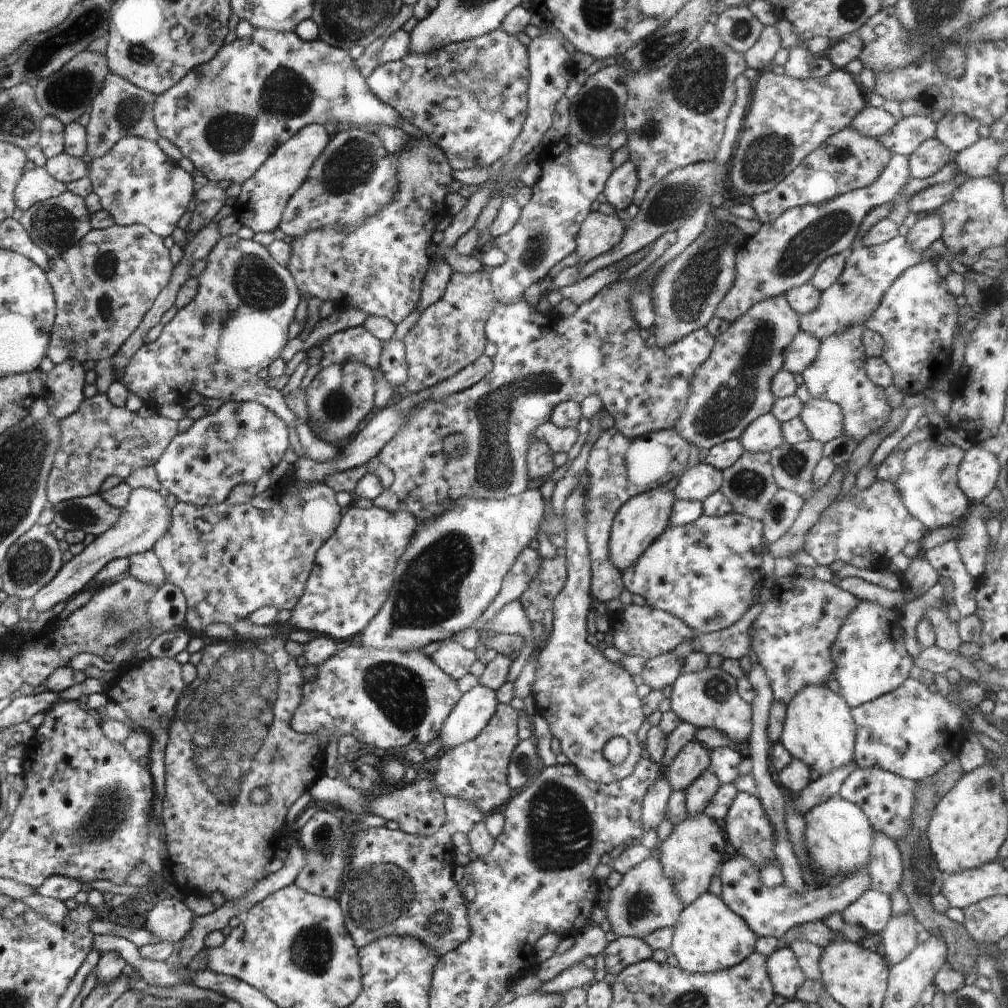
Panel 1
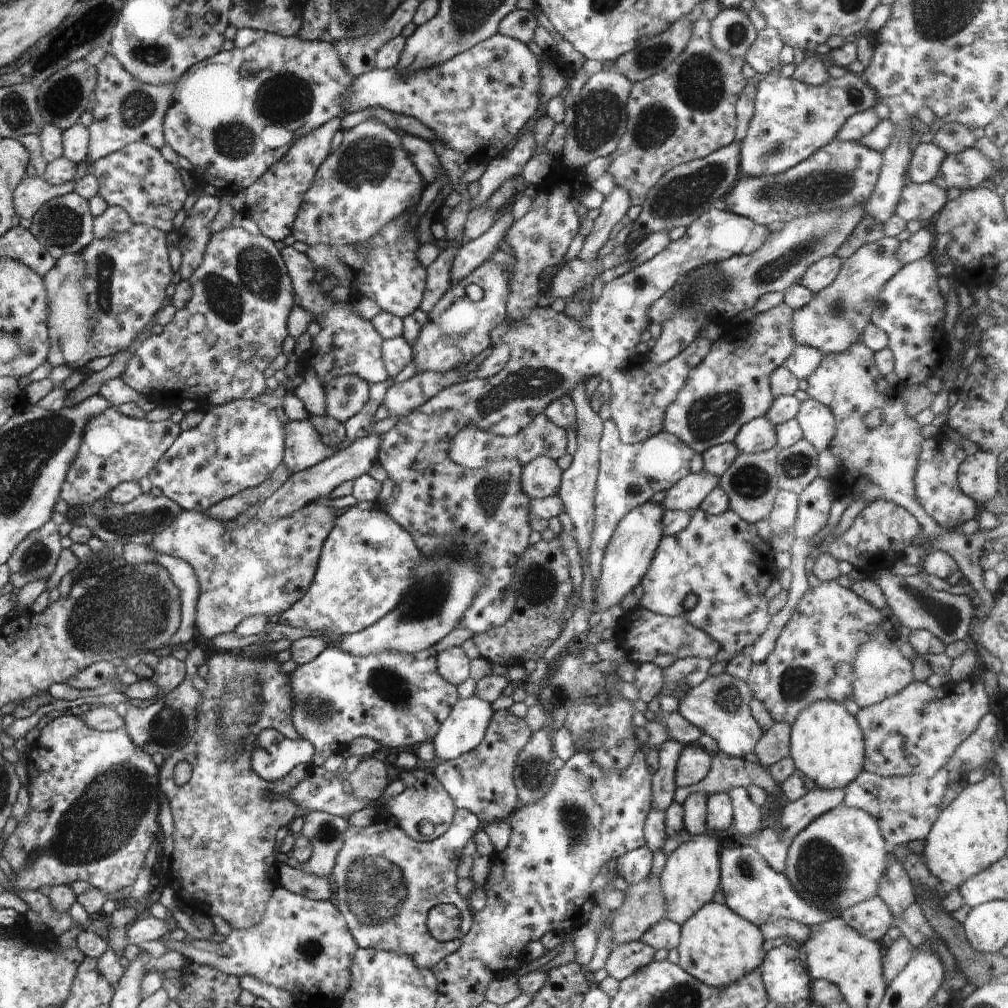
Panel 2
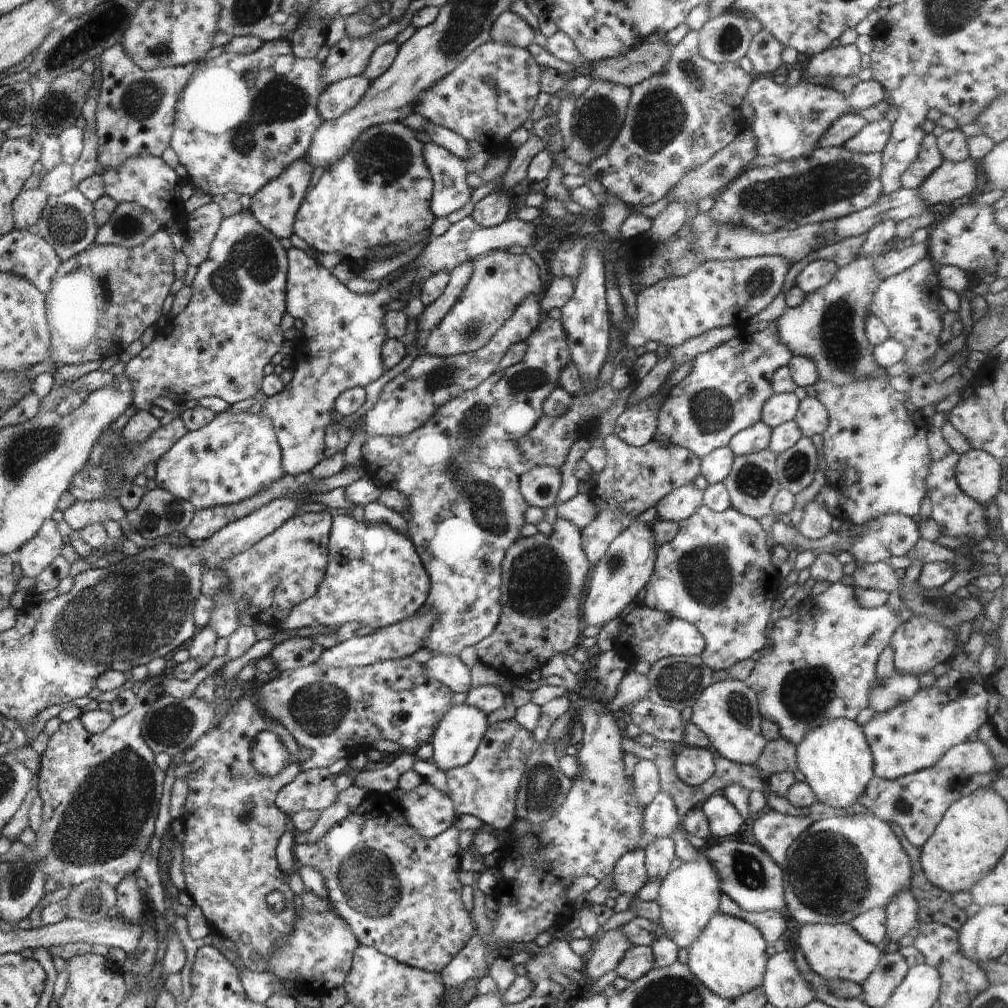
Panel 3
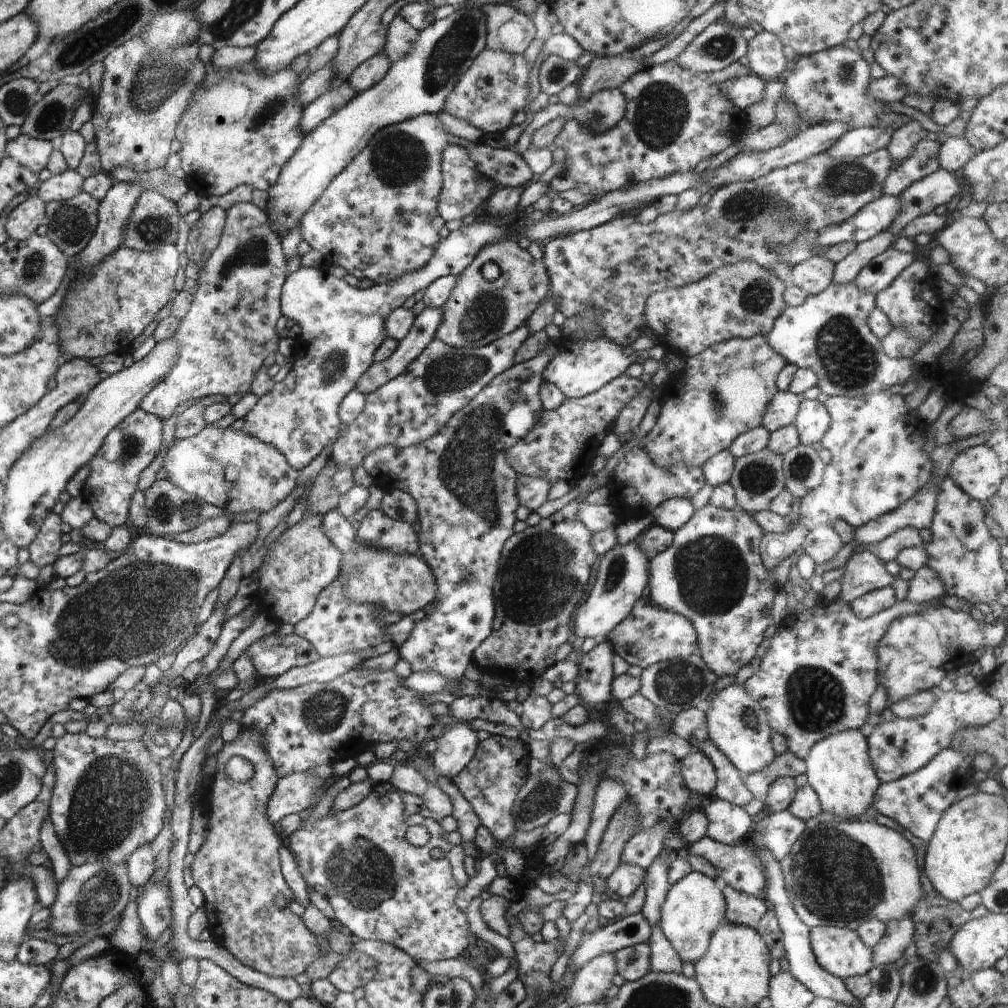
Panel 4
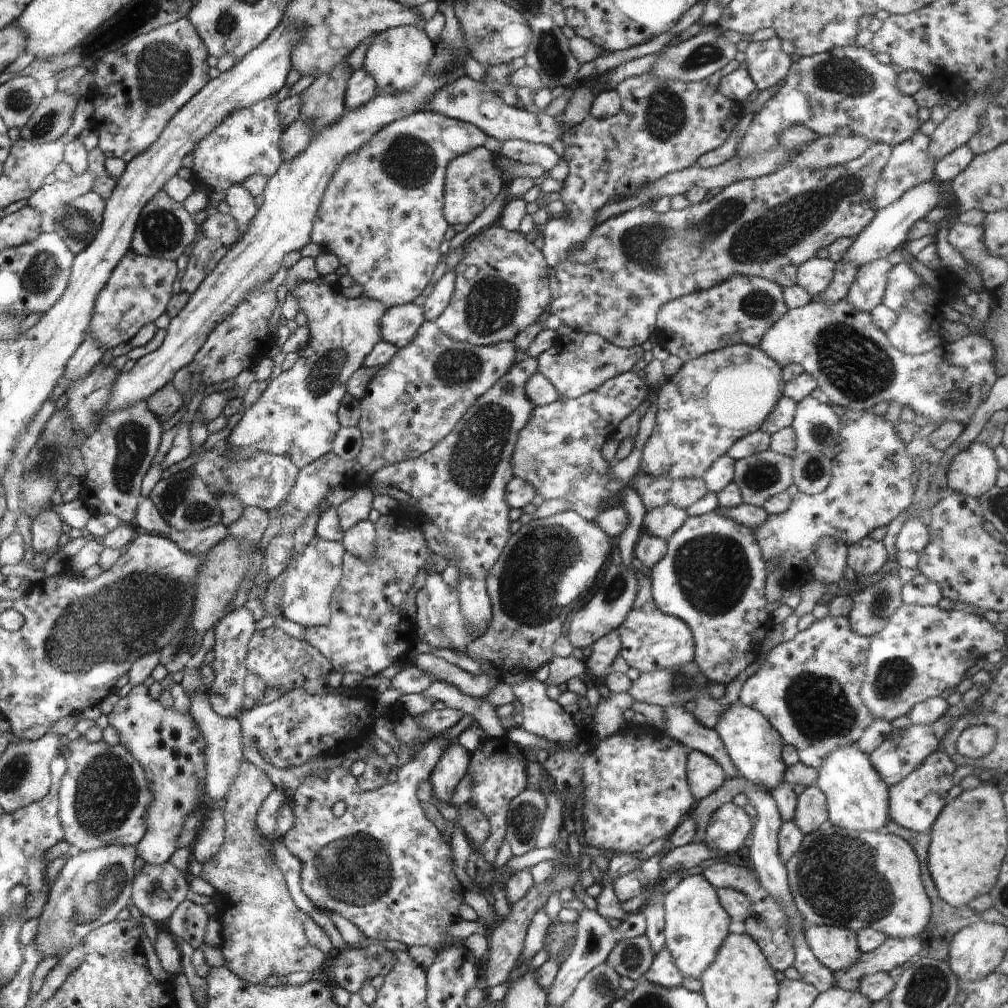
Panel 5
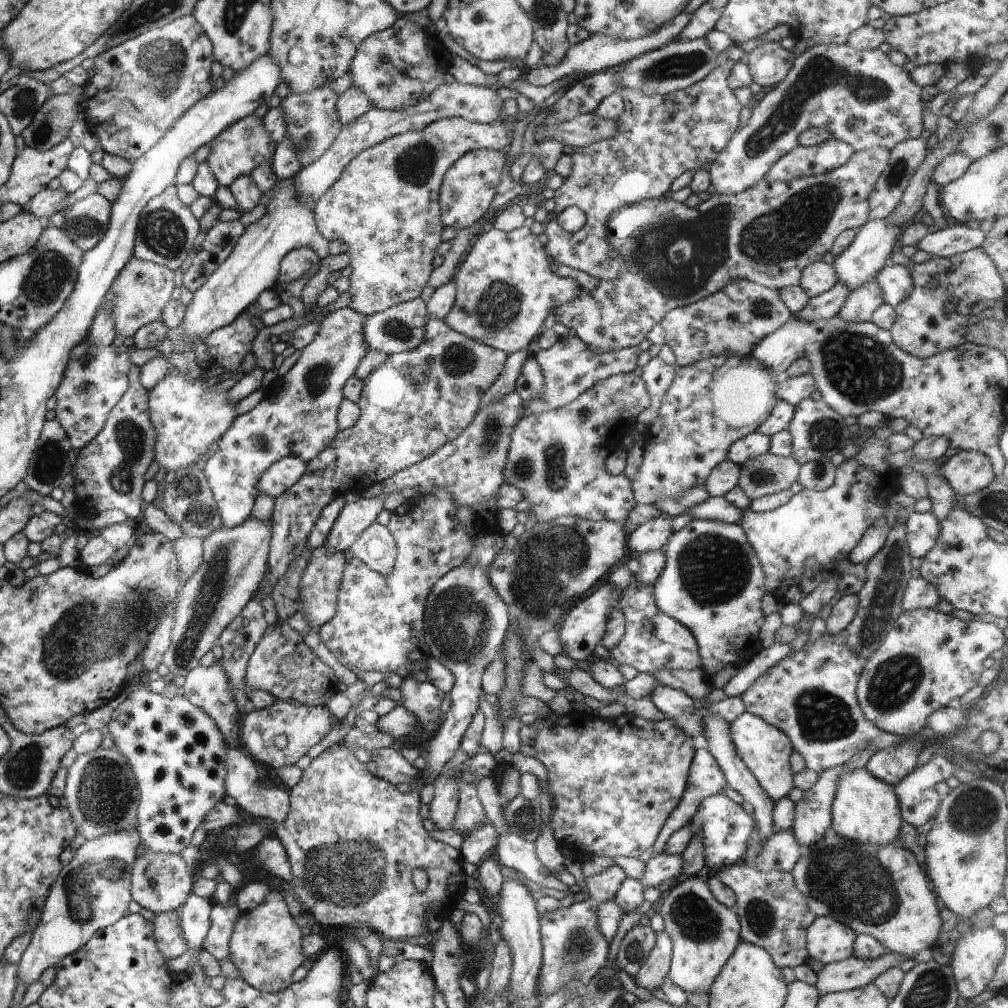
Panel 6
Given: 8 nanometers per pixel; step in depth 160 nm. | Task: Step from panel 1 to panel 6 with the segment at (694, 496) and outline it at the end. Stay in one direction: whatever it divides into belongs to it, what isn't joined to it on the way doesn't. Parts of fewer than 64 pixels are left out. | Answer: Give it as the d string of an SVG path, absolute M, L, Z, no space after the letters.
M663 515L644 522L627 538L627 545L640 553L665 548L673 534L672 520L672 517Z

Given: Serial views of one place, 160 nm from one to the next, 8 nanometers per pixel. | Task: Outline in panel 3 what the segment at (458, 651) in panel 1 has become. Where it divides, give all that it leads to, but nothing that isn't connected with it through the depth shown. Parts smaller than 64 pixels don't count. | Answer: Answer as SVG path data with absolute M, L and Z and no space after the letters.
M437 654L426 664L426 674L438 680L443 686L448 686L454 693L469 692L471 690L471 675L468 666L459 656L452 654Z

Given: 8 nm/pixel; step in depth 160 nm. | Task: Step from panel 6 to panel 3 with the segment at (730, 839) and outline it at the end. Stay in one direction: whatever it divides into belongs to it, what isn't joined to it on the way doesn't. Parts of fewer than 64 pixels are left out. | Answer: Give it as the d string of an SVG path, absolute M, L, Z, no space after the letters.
M723 794L710 796L700 808L708 820L710 833L720 838L734 836L745 822Z

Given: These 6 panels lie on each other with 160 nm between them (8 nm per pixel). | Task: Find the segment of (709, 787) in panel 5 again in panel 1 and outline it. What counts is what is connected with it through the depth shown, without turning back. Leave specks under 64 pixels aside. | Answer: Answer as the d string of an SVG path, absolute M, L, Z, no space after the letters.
M696 740L688 742L666 766L666 776L671 790L686 791L686 788L710 767L708 748Z

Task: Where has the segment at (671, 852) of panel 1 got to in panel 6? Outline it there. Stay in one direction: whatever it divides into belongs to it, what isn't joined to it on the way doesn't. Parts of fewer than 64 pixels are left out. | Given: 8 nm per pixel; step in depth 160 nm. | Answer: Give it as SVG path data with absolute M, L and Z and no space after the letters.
M706 874L682 877L658 903L658 911L673 945L670 978L684 993L708 994L722 966L740 944L740 922L736 911L722 906L714 898Z

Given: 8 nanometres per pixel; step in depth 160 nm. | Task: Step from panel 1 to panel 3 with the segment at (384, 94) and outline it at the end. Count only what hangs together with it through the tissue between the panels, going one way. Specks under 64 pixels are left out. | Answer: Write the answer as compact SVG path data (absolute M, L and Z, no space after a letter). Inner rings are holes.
M489 39L474 52L470 52L450 74L446 74L442 80L434 82L426 92L422 92L414 104L414 113L433 124L456 132L466 142L478 142L490 154L509 152L512 149L510 134L529 121L536 96L542 92L542 74L543 67L535 62L535 58L526 48ZM366 76L349 77L328 85L318 99L318 113L322 121L332 121L354 108L366 92L371 81Z

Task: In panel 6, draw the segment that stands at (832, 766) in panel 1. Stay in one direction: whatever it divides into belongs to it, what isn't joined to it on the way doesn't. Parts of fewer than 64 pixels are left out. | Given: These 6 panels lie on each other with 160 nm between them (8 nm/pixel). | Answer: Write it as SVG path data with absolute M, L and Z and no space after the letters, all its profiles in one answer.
M848 764L842 767L836 784L831 820L831 832L850 840L868 842L874 846L898 843L898 832L903 824L894 787L874 778L865 768L854 770Z

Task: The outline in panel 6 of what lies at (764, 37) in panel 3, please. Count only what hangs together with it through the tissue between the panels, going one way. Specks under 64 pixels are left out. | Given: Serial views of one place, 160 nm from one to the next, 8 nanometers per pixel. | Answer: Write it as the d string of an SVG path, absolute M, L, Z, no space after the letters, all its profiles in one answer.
M768 41L758 45L746 56L752 81L761 89L779 84L797 58L793 51L785 50L780 43Z

